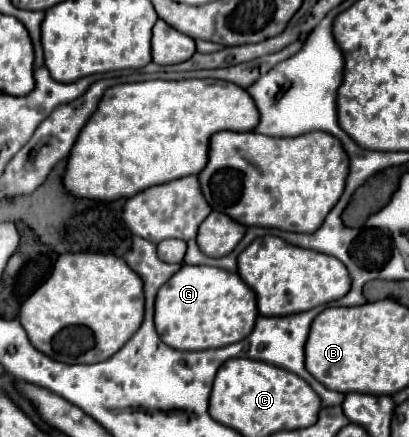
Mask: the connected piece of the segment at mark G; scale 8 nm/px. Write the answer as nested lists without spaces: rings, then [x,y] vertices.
[[[183,266],[161,286],[155,300],[155,330],[173,350],[229,346],[251,334],[257,320],[253,290],[233,272],[213,266]]]

